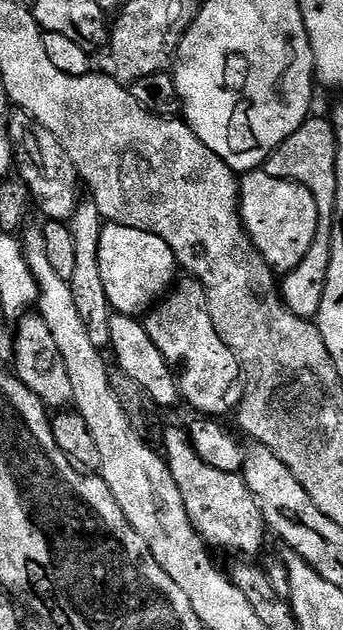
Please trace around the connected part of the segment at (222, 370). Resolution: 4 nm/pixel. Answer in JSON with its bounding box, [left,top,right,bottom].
[143,277,241,417]

